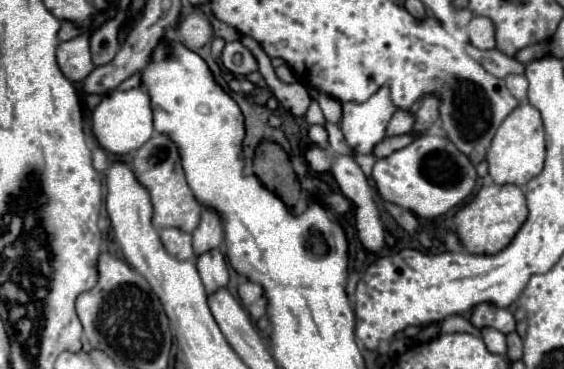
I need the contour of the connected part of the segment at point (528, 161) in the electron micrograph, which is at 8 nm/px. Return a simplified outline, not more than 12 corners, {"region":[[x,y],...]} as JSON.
{"region":[[513,109],[487,149],[495,183],[523,187],[543,169],[541,115]]}

